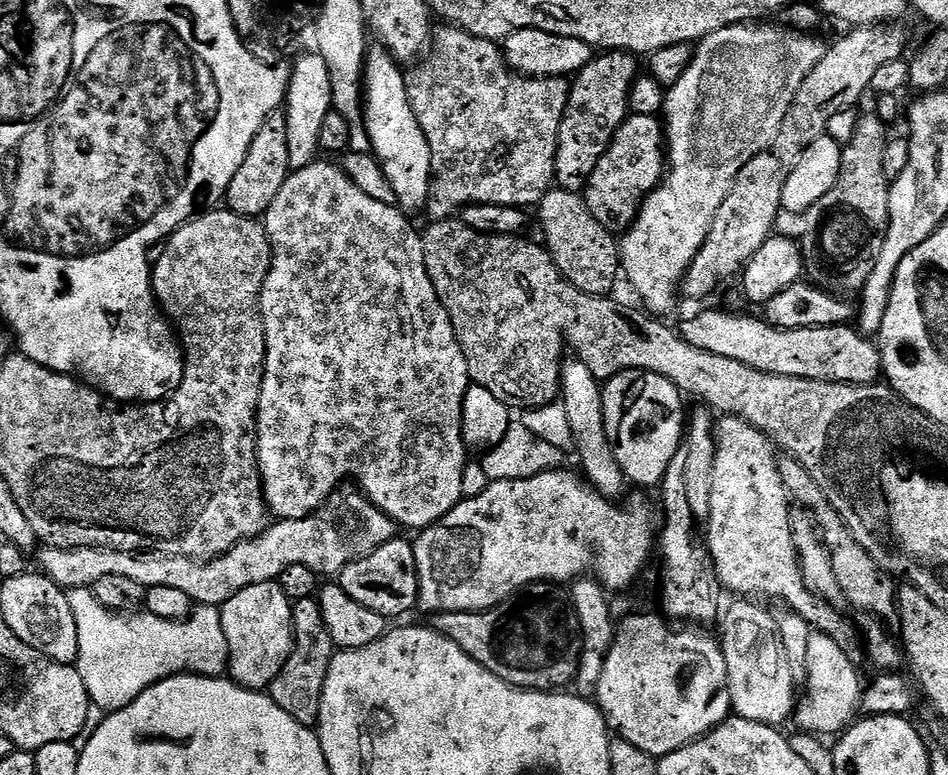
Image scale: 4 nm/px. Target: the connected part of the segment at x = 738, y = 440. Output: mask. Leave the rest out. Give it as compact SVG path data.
M721 415L715 425L716 457L714 458L714 486L710 489L710 514L706 521L706 543L708 552L716 567L716 578L721 589L733 592L736 598L760 598L777 600L785 604L789 613L801 616L815 631L829 636L846 655L859 657L862 652L862 638L856 634L856 628L840 613L835 612L833 605L820 599L812 592L804 581L800 569L800 555L796 549L792 518L794 504L790 499L786 486L782 482L780 460L777 449L763 432L757 430L750 422L740 416Z

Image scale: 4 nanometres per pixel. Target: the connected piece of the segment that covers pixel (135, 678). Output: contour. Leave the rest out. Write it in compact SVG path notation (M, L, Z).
M69 588L67 594L70 610L74 610L74 623L78 626L78 658L74 666L82 674L89 701L95 707L97 704L101 713L117 712L130 706L130 702L134 702L134 698L138 698L150 686L171 676L187 674L220 678L228 671L228 647L219 607L201 604L193 607L193 612L185 620L167 620L149 610L140 610L135 614L111 612L99 604L96 595L86 588Z

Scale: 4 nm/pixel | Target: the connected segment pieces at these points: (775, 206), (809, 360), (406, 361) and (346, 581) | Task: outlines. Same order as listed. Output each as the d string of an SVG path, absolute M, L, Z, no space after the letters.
M884 26L852 28L845 31L848 33L833 48L831 45L825 51L822 62L818 62L818 66L814 66L814 70L810 70L810 74L806 74L806 78L802 82L802 90L798 90L798 94L794 94L794 102L790 106L790 110L786 110L786 118L782 118L782 130L778 130L778 138L774 138L772 147L768 151L750 158L750 162L746 162L746 166L742 166L736 184L730 190L726 202L722 202L722 206L710 226L710 234L706 238L702 250L694 258L694 262L688 267L688 275L684 277L682 292L685 297L688 295L692 300L704 300L711 292L718 291L720 284L734 279L735 276L737 279L750 260L754 258L754 254L758 254L758 250L762 250L765 242L774 235L777 231L776 219L782 216L780 203L782 202L782 190L786 190L786 178L790 178L790 174L794 174L794 166L798 166L802 154L806 154L806 150L814 141L826 135L830 126L830 118L834 118L834 114L847 108L856 108L859 105L858 102L863 98L864 91L867 93L872 87L874 73L885 62L894 62L905 55L903 34L888 31L892 30Z
M704 312L678 324L680 337L698 350L734 358L742 366L786 378L825 380L831 384L875 384L881 379L880 349L875 339L848 324L829 328L782 330L756 316L735 316L732 312Z
M314 162L302 170L292 172L282 190L278 190L278 198L270 202L262 217L272 247L272 265L260 295L260 313L264 319L268 353L264 359L264 377L256 415L256 453L260 459L264 502L276 520L306 518L328 501L328 497L339 489L336 487L343 480L352 479L368 500L374 502L374 506L378 506L378 510L386 513L391 520L395 520L401 529L423 530L450 514L450 510L454 510L454 506L466 496L464 467L468 464L470 453L462 438L462 402L470 383L468 363L454 334L450 314L446 314L430 282L424 261L424 241L421 233L412 229L408 221L411 219L399 207L374 202L374 198L362 194L362 190L335 163L320 163Z
M397 538L386 542L386 546L378 546L374 554L350 562L338 573L338 582L342 590L346 590L350 598L362 602L362 606L383 616L395 618L406 615L412 607L415 609L420 603L418 566L412 546L411 539Z

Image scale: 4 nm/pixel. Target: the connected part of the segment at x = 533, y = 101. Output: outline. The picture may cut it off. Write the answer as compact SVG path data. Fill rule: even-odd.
M455 26L440 27L435 29L426 58L412 66L417 68L407 69L404 77L410 110L414 110L414 118L430 146L432 181L427 219L450 220L472 204L523 209L528 204L539 205L544 195L552 191L556 179L558 138L569 81L562 76L522 76L509 68L497 41L478 38Z

